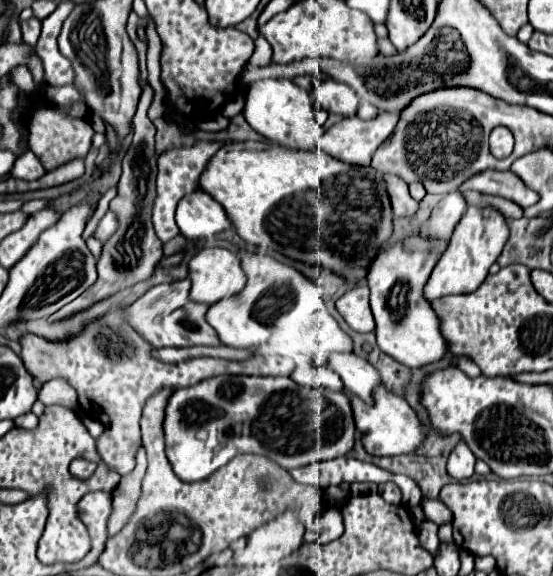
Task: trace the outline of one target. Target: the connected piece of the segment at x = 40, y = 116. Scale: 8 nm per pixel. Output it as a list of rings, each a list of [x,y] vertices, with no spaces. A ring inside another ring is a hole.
[[[58,107],[38,109],[28,119],[28,129],[30,129],[28,145],[38,155],[38,159],[46,167],[46,171],[52,171],[52,169],[64,165],[70,159],[86,157],[86,153],[90,149],[90,143],[92,143],[92,135],[94,135],[94,129],[90,127],[90,123],[86,119],[72,117],[72,115],[68,115],[66,111],[62,111]]]

